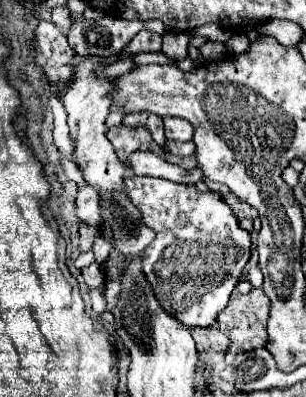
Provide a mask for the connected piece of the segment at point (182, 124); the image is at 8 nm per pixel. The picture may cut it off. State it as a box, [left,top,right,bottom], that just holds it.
[164,117,194,141]

